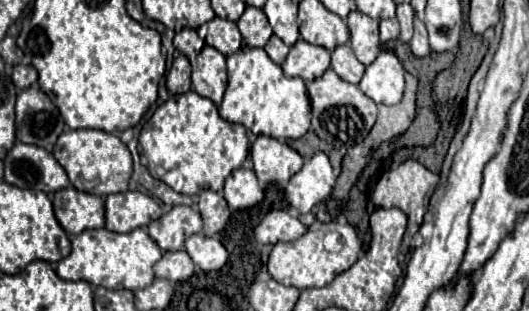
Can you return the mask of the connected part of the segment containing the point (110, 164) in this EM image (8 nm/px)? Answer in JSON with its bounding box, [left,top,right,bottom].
[53,129,133,195]

